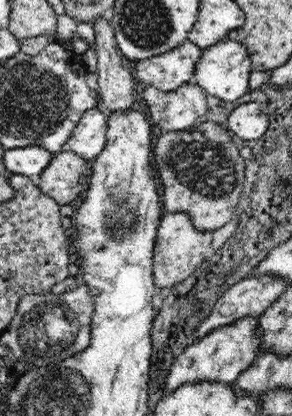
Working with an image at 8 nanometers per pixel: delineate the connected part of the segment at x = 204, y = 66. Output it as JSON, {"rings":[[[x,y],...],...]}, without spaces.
{"rings":[[[226,39],[218,45],[205,48],[200,63],[196,64],[193,83],[202,88],[207,95],[214,95],[221,101],[236,101],[250,92],[252,71],[252,60],[246,47]]]}

